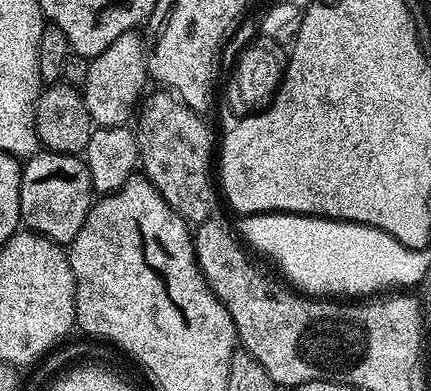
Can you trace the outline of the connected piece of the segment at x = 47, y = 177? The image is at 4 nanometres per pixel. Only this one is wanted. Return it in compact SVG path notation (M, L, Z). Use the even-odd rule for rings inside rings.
M39 151L29 158L22 167L22 182L20 183L20 215L21 224L31 233L39 233L49 241L66 247L80 235L80 227L84 227L84 219L88 215L95 196L94 184L85 160L73 153L52 153Z

